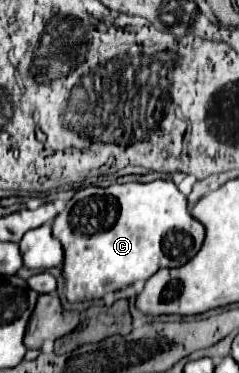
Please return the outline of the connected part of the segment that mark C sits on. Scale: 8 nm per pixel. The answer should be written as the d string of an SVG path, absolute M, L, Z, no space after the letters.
M172 179L152 183L124 183L110 187L80 189L52 223L52 235L64 245L64 277L66 297L70 303L84 299L100 299L106 293L132 285L138 279L150 279L162 267L182 267L204 243L204 225L190 215L188 199Z

